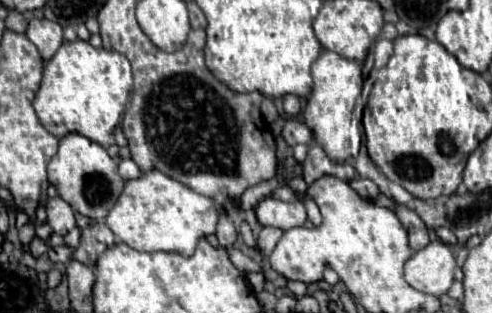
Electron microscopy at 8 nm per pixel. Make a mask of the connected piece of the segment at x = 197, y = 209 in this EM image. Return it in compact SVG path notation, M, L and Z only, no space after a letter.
M149 170L139 178L125 182L125 190L105 218L105 224L121 242L135 250L165 250L187 258L195 252L195 246L201 238L215 234L217 220L219 210L215 208L215 202L211 198L193 192L185 184L165 176L159 170Z

